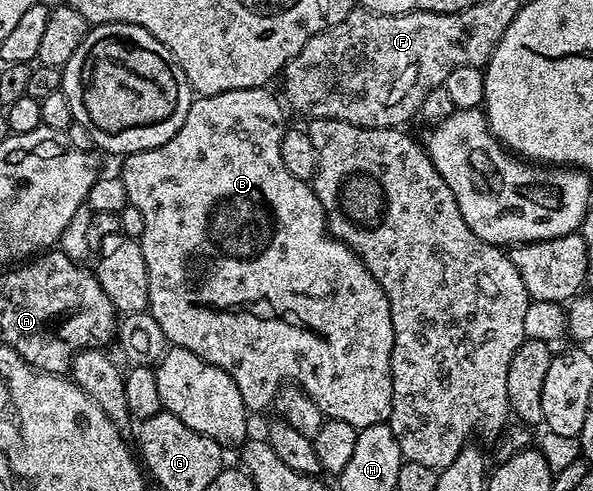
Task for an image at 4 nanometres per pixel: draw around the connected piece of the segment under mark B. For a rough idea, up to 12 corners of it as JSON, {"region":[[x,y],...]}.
{"region":[[263,87],[118,174],[148,310],[249,412],[392,408],[390,301]]}

